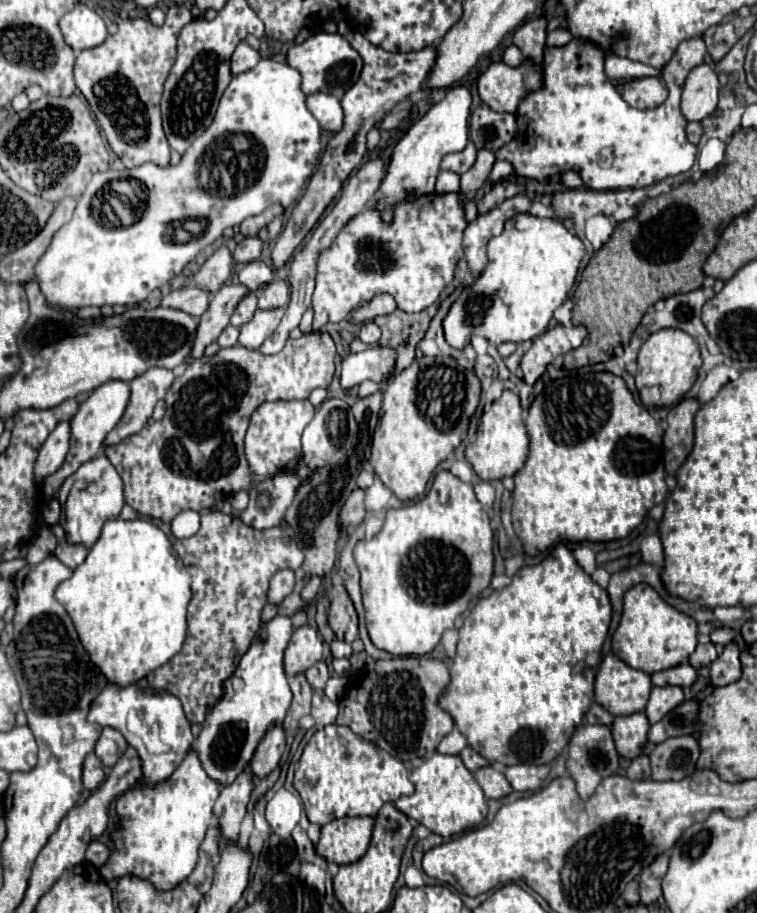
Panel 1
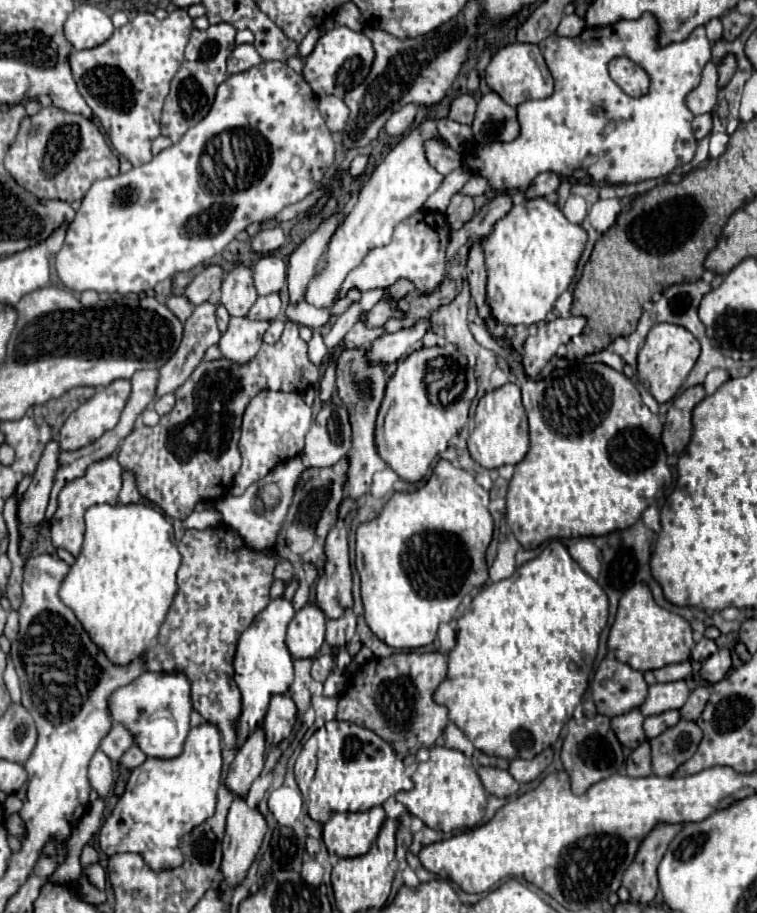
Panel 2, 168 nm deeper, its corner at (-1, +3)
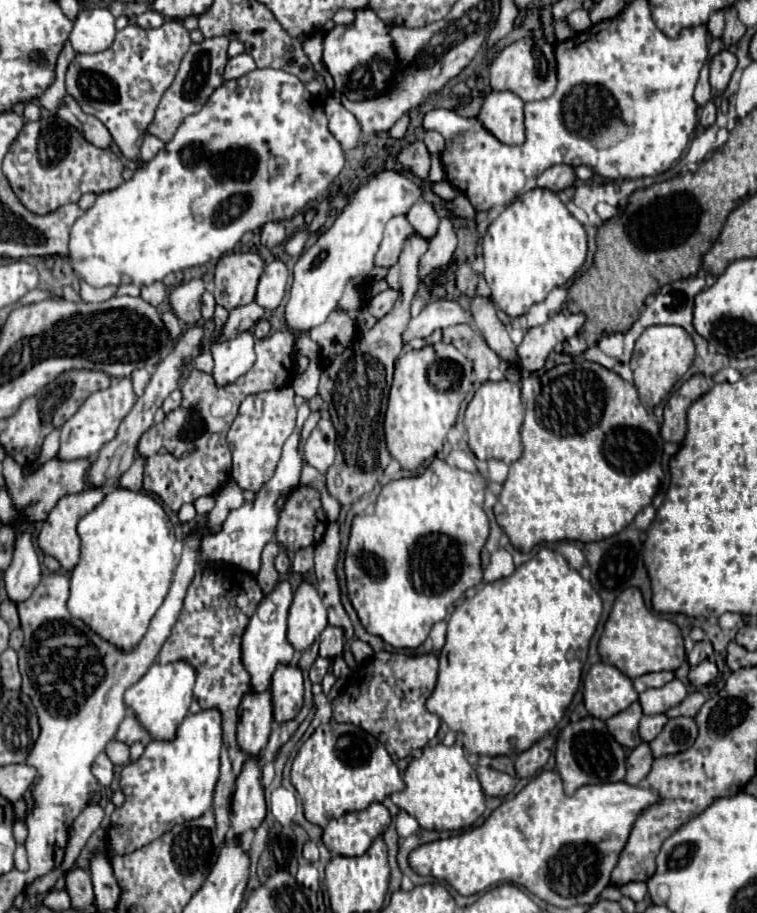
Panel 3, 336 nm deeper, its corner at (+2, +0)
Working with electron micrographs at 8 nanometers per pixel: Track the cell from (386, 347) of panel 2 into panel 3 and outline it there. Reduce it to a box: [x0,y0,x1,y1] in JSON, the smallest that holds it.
[403,300,473,342]

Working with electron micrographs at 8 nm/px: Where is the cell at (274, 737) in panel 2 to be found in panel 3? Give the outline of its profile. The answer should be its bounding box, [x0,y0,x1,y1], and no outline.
[271,664,303,722]

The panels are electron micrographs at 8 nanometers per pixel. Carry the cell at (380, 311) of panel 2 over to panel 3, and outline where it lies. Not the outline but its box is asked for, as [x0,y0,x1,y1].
[367,288,399,318]

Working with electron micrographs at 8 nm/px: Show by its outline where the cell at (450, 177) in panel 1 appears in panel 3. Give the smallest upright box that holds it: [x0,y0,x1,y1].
[407,200,439,240]

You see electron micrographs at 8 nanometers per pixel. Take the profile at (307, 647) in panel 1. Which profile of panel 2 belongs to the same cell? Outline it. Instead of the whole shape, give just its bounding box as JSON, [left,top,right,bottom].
[286,603,326,659]

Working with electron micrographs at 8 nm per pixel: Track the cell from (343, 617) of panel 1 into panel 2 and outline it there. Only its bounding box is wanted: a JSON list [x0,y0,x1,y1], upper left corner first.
[326,609,354,647]

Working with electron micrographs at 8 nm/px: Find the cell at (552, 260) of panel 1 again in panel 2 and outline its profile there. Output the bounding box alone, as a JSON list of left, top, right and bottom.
[484,199,586,325]

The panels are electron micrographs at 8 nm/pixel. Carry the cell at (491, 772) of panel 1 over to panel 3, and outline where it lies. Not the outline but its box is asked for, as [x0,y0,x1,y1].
[477,766,515,798]

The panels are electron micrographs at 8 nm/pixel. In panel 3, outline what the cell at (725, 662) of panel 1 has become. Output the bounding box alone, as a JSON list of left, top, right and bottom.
[689,660,717,688]

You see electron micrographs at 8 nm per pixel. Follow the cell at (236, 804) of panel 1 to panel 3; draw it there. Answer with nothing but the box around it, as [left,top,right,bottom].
[237,690,273,756]

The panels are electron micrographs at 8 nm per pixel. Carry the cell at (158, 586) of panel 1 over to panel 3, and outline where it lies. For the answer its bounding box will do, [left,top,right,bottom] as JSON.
[69,488,175,650]

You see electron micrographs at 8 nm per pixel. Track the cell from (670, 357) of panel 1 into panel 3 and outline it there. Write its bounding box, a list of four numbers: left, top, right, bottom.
[631,326,695,408]

